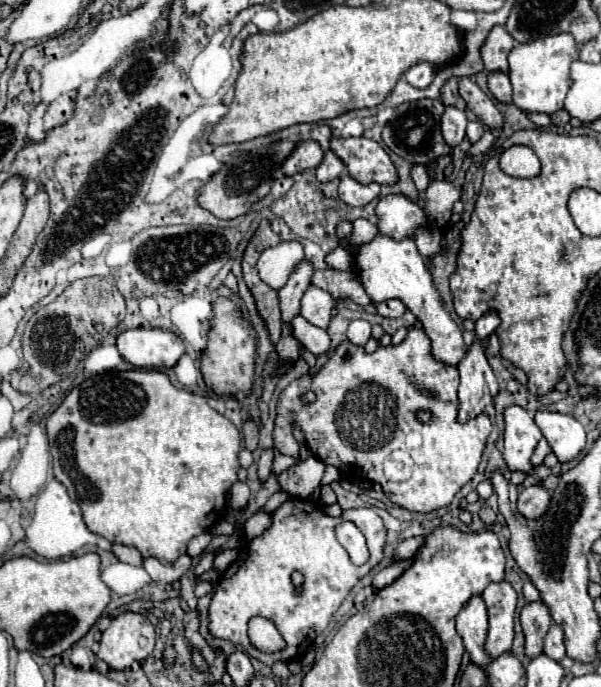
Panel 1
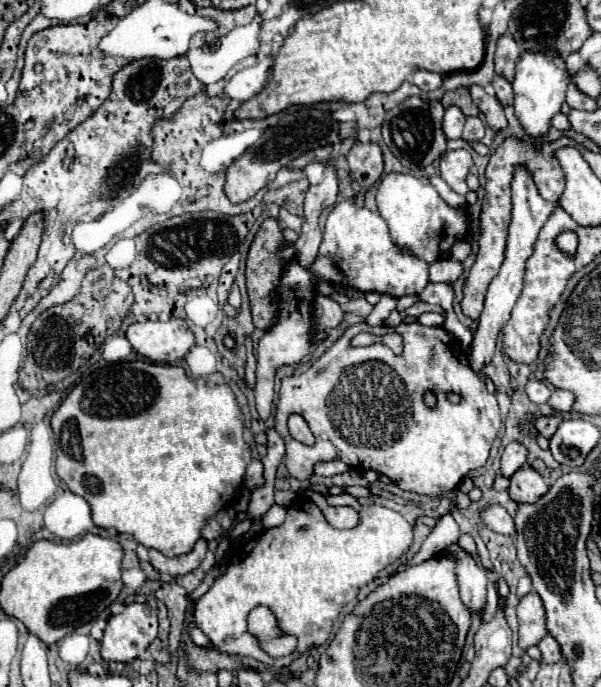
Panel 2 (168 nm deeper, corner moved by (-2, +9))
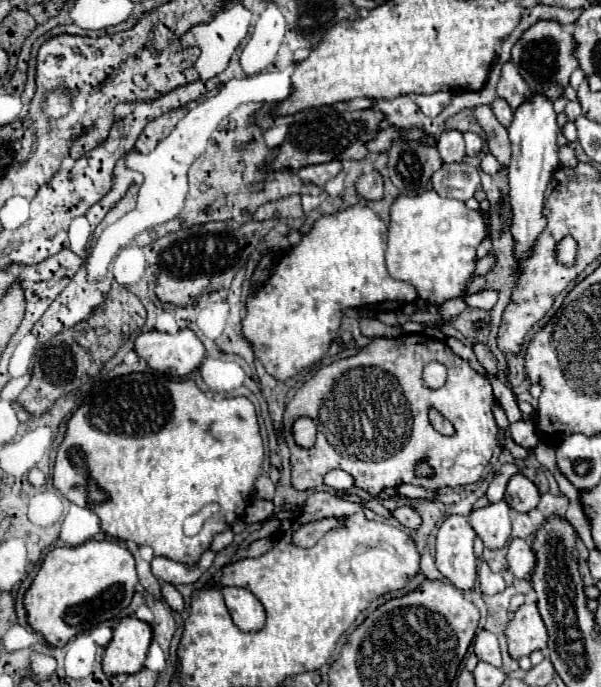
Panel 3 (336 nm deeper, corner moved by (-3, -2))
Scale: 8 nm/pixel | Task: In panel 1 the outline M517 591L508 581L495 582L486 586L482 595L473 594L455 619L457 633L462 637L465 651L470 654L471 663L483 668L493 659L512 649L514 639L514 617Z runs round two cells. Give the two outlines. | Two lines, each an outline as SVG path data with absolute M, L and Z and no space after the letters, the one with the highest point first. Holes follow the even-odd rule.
M508 581L495 582L482 592L489 616L484 650L492 659L512 649L517 591Z
M473 594L455 619L457 633L462 637L465 651L470 654L471 663L483 668L493 661L484 650L489 627L489 616L482 595Z

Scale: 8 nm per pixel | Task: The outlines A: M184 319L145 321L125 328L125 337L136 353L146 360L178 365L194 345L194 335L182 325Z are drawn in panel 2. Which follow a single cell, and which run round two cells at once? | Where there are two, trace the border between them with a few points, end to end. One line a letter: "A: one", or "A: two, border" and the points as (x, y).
A: one

